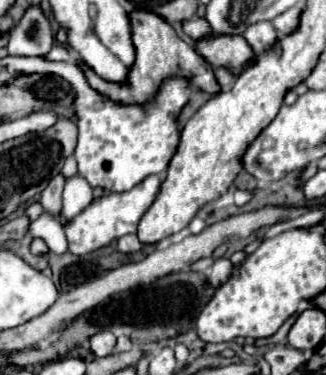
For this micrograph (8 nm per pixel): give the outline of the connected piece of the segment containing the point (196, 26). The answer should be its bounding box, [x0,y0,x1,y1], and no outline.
[183,18,211,40]

